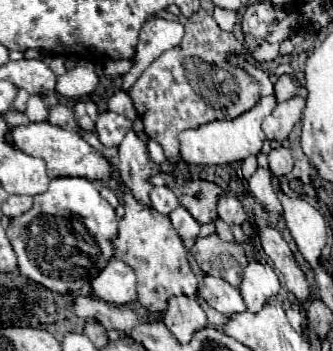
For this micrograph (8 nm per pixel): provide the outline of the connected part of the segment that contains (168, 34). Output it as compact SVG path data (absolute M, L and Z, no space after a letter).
M161 17L149 19L139 33L139 49L133 57L135 63L131 71L123 75L123 89L129 91L143 73L143 69L147 69L147 65L151 65L167 49L179 45L181 39L183 39L183 25L179 21L167 21Z

